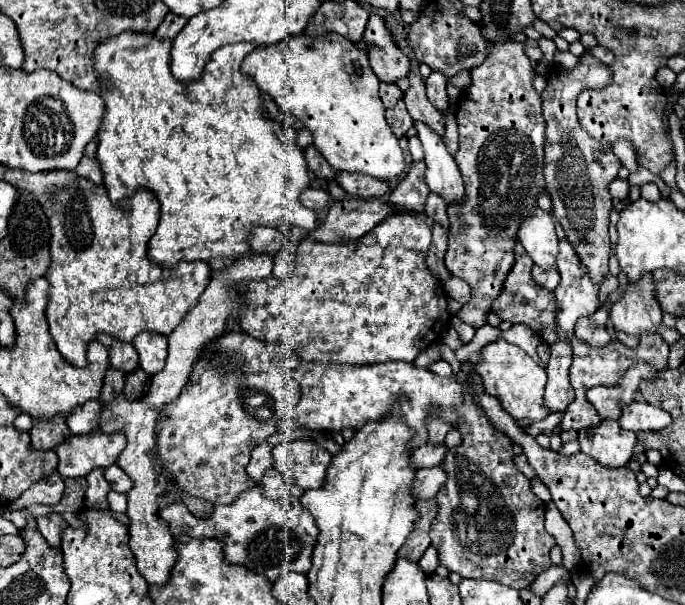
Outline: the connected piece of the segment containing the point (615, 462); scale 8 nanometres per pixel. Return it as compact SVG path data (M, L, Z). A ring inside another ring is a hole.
M602 421L598 427L578 431L582 453L590 455L596 463L608 469L624 467L634 453L636 433L620 427L618 421Z

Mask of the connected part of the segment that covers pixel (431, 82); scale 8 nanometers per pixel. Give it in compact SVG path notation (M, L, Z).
M432 71L430 77L426 79L426 95L436 105L438 111L444 111L450 105L448 95L446 95L446 83L448 79L440 71Z

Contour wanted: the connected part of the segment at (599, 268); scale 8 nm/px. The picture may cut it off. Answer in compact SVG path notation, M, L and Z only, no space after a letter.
M584 53L580 65L574 69L552 67L548 75L548 85L542 91L544 103L542 113L546 119L546 143L544 143L544 177L548 195L554 203L554 219L564 227L566 239L572 243L582 265L588 269L588 275L596 285L600 285L608 273L610 261L610 211L612 197L608 193L610 181L618 177L622 163L612 153L612 147L606 147L600 141L594 141L588 133L582 131L576 117L576 99L584 89L604 89L612 83L612 69Z

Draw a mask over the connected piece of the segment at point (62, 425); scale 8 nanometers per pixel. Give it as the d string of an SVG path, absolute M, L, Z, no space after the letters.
M56 417L54 421L34 421L30 439L32 439L32 449L36 451L52 451L56 449L56 445L64 443L64 439L68 439L72 433L66 425L66 421L62 421L62 417Z

